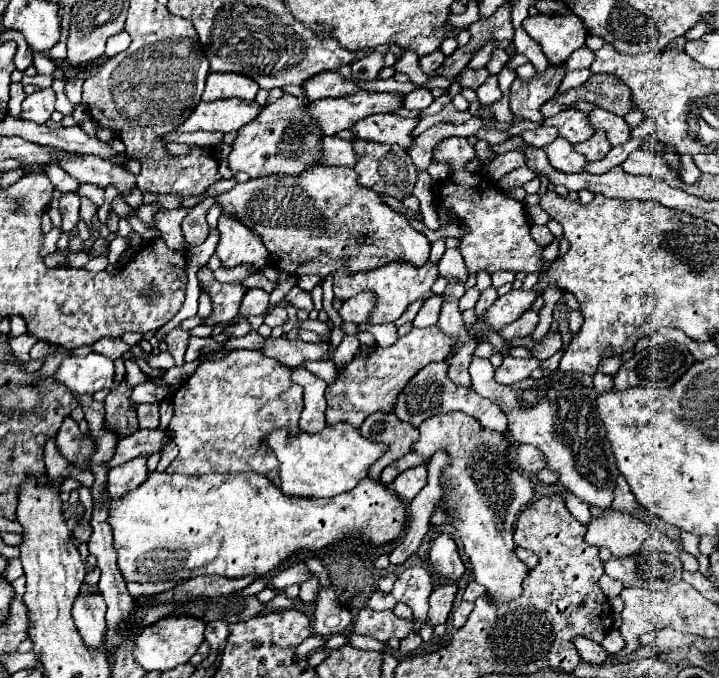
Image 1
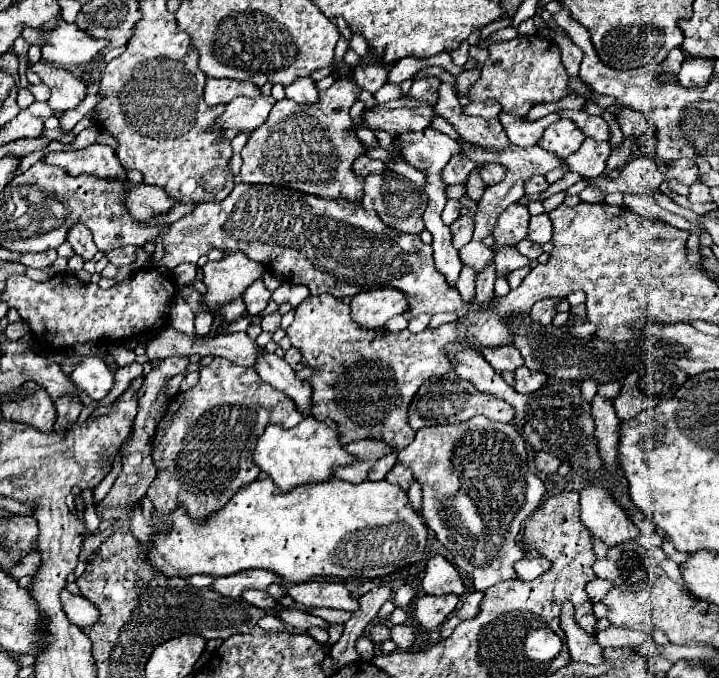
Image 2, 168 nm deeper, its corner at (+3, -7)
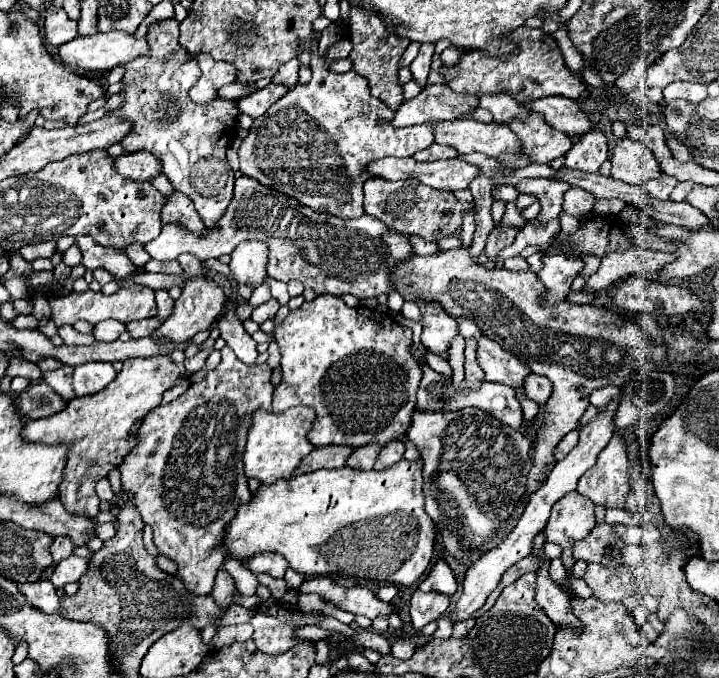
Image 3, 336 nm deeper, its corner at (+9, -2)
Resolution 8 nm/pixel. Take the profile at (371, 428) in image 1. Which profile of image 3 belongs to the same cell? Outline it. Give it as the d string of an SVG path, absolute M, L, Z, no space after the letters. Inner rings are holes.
M323 446L317 448L315 454L309 454L303 458L303 466L295 470L295 474L303 472L315 472L321 468L343 468L347 466L347 458L355 452L353 446Z

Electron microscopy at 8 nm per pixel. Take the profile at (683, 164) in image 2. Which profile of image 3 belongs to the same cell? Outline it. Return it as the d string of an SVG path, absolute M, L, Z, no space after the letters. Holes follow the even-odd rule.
M623 138L613 148L611 178L627 184L645 184L663 174L657 158L637 140Z

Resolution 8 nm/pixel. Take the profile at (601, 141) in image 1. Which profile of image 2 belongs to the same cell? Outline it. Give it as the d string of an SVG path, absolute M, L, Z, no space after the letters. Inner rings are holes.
M585 139L581 149L565 159L569 171L575 171L583 177L599 177L605 171L605 163L611 155L611 145L607 141L599 143L593 139Z

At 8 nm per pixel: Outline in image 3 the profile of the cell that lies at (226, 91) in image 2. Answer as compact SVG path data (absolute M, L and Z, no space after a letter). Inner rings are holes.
M207 54L195 56L201 68L201 78L191 88L191 100L195 104L209 104L217 98L217 92L225 84L237 80L237 70L229 62L217 62Z

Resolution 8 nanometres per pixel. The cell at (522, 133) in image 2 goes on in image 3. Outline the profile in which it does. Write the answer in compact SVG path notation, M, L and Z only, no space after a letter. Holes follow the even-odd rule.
M507 94L479 98L479 106L489 110L493 114L493 120L499 124L509 124L513 120L525 120L531 114L531 110L527 110L525 106L519 106L513 98L507 98Z

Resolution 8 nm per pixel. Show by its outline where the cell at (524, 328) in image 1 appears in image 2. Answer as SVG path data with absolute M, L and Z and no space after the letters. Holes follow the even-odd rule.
M541 299L539 303L535 303L535 307L531 309L531 317L533 321L539 321L541 325L549 325L553 321L553 317L557 315L555 307L559 305L561 299Z

